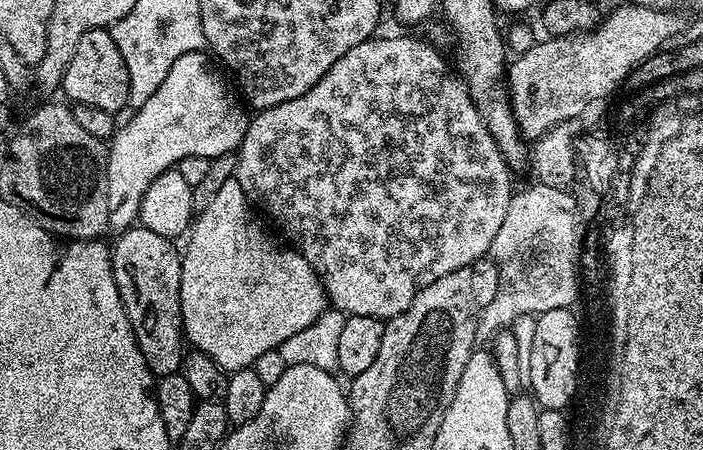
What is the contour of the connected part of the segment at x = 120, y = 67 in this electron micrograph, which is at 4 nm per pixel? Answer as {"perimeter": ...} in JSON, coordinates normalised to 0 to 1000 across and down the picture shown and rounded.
{"perimeter":[[[135,62],[111,84],[105,124],[100,129],[91,158],[88,204],[98,213],[95,220],[102,231],[137,236],[139,244],[161,253],[171,253],[176,229],[183,229],[182,158],[155,64]]]}

